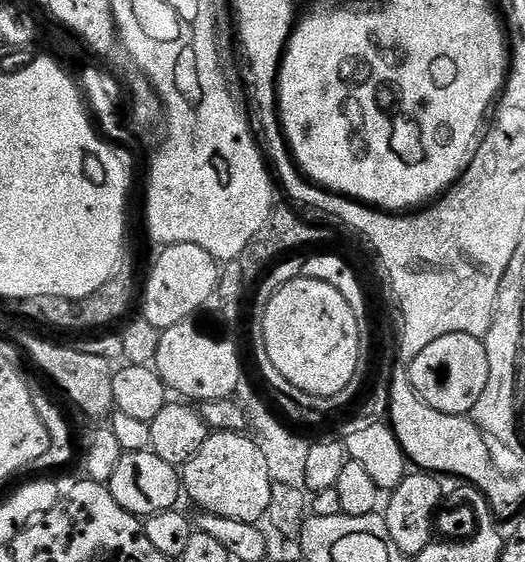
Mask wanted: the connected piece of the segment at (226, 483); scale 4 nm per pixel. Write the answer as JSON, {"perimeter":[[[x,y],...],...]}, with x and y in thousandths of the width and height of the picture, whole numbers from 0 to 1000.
{"perimeter":[[[400,769],[379,810],[349,829],[349,870],[389,913],[484,932],[510,915],[522,856],[490,785],[467,776],[465,769]]]}

